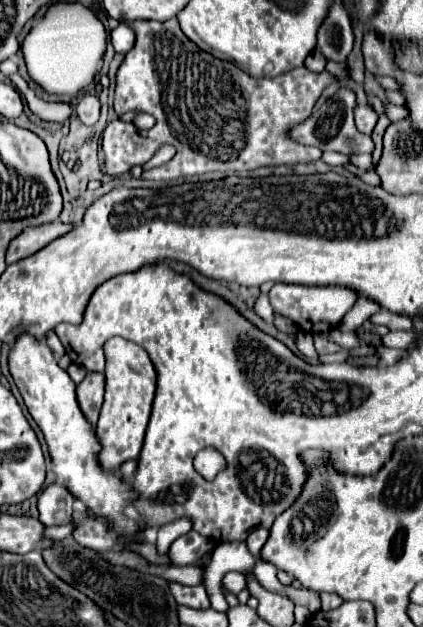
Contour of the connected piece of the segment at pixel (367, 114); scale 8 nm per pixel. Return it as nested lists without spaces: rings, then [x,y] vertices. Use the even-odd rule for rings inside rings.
[[[357,106],[355,108],[355,126],[363,132],[363,134],[371,134],[377,122],[377,112],[373,112],[369,106]]]

